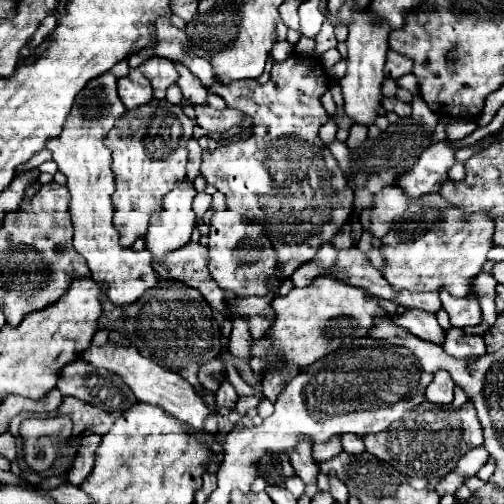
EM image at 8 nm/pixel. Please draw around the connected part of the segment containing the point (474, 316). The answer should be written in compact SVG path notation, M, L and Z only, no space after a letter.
M444 289L440 291L440 299L442 299L442 307L450 315L450 321L454 327L466 327L466 325L478 325L480 323L482 311L480 311L476 299L472 299L472 297L456 299Z

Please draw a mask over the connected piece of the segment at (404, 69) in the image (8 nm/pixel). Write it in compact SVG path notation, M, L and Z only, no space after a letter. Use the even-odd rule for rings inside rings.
M388 51L388 59L386 59L386 65L384 65L384 75L386 77L392 77L392 79L398 79L406 73L412 71L412 61L396 51Z

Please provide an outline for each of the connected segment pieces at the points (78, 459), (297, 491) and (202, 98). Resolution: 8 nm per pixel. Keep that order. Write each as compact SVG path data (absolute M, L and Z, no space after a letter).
M86 435L82 437L82 443L80 443L80 449L74 457L74 463L66 475L68 483L72 485L80 485L94 469L94 455L96 455L96 449L100 445L100 435Z
M294 476L286 479L284 488L290 491L296 499L299 499L305 490L305 484L298 476Z
M176 63L176 71L178 71L178 81L176 85L180 87L182 95L192 101L192 105L206 105L206 95L208 91L204 89L204 85L196 79L196 75L192 75L192 71L188 67L184 67L182 63Z

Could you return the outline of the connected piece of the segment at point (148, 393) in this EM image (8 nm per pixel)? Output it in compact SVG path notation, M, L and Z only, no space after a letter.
M108 341L104 347L90 347L80 357L84 361L92 363L94 367L106 367L106 369L114 371L118 377L122 377L122 381L134 391L138 401L164 407L164 411L168 411L170 415L174 415L180 421L186 421L196 431L200 431L204 427L204 419L206 419L206 415L210 415L210 407L204 403L202 395L174 371L168 371L168 369L160 367L158 363L154 363L150 357L140 355L134 345L122 347L122 345L114 345Z

